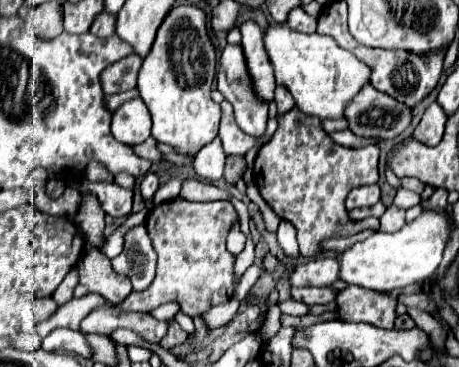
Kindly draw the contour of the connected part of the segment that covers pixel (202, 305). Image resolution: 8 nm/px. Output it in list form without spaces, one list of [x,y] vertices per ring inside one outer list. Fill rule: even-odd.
[[[175,198],[155,206],[145,220],[153,248],[159,254],[155,282],[143,294],[133,292],[127,302],[119,304],[119,308],[151,312],[159,304],[177,302],[183,314],[201,316],[211,306],[231,300],[235,290],[235,256],[227,252],[225,238],[235,222],[239,222],[239,216],[231,202],[187,202]]]

